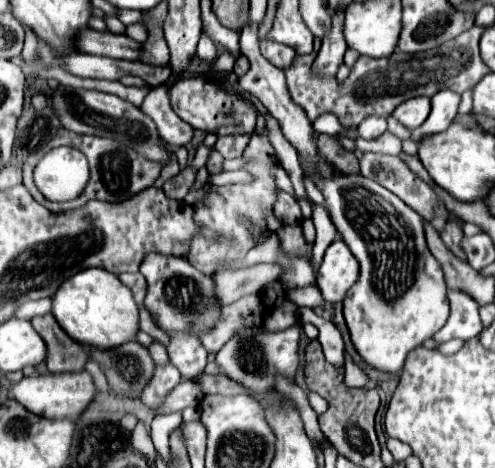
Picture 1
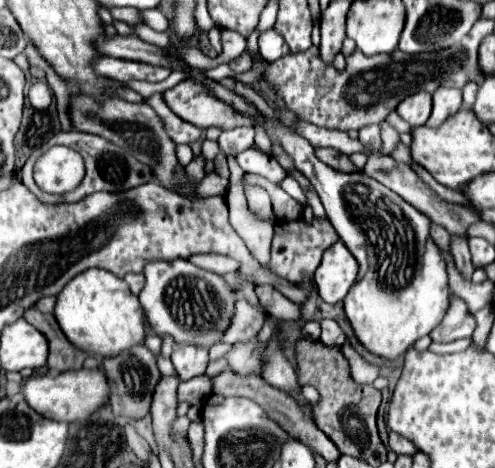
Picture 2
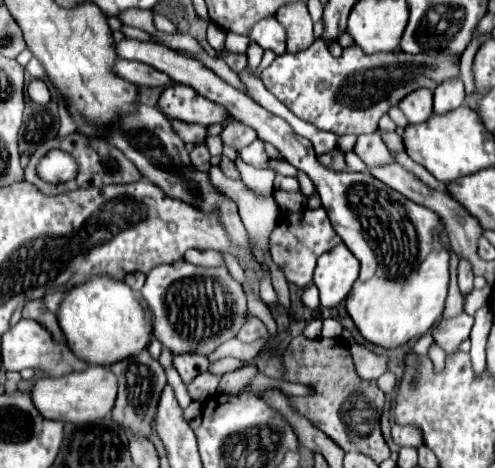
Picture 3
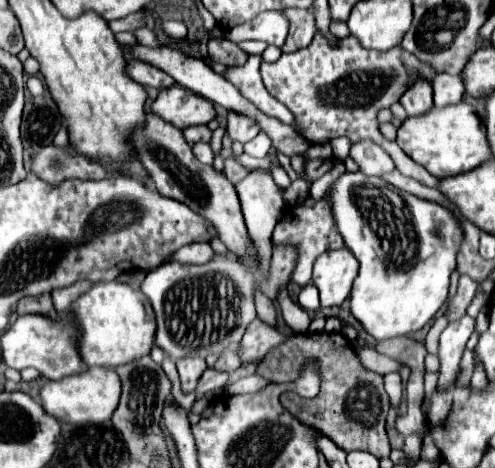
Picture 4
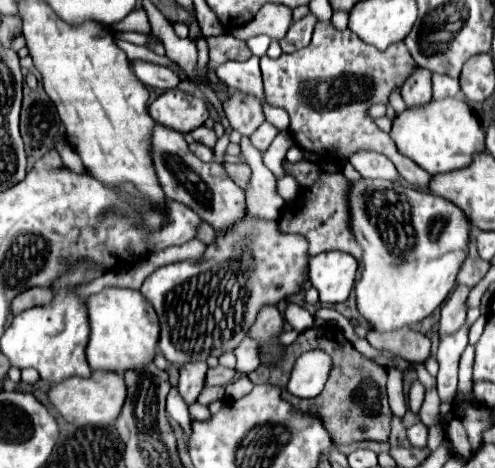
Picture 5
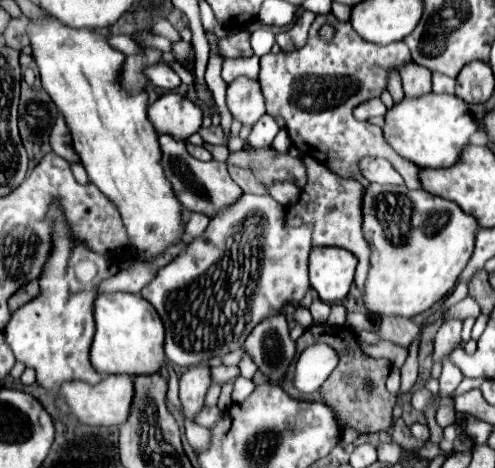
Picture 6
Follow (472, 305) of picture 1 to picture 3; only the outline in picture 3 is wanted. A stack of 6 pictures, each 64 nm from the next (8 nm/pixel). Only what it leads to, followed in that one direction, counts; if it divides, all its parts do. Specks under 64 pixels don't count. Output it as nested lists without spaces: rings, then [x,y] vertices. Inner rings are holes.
[[[458,314],[454,318],[448,320],[440,320],[434,328],[432,328],[432,336],[434,342],[438,346],[442,346],[442,350],[446,354],[454,354],[458,350],[458,344],[464,342],[470,336],[474,318],[468,314]]]

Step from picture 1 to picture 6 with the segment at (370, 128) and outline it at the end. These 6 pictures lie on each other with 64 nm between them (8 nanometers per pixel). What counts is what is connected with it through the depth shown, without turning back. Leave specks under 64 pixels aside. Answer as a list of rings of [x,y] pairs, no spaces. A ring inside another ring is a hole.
[[[372,156],[362,158],[360,160],[360,172],[370,182],[378,182],[378,184],[404,184],[402,176],[384,158],[372,158]]]

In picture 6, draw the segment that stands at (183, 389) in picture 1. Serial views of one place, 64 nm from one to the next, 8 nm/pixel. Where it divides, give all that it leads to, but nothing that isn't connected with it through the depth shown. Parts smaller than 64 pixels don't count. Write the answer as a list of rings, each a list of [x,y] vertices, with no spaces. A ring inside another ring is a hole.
[[[218,366],[218,368],[212,368],[212,382],[216,384],[226,384],[226,382],[232,382],[236,380],[240,374],[238,366]]]

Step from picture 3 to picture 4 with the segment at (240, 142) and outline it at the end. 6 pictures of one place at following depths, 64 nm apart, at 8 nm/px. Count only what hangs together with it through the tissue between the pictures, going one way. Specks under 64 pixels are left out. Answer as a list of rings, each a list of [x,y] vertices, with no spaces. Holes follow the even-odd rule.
[[[230,112],[228,114],[228,126],[226,126],[226,134],[230,136],[232,142],[250,142],[256,134],[258,134],[258,126],[254,120],[248,120],[246,116],[240,116],[240,114],[234,114]]]

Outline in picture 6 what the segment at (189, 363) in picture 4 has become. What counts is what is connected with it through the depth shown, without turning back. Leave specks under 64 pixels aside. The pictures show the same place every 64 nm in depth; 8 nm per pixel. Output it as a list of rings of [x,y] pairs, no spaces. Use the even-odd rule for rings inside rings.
[[[198,364],[188,368],[182,378],[180,378],[180,402],[184,408],[184,414],[194,420],[194,414],[200,412],[204,406],[204,394],[208,386],[212,384],[210,380],[210,368],[208,364]]]

